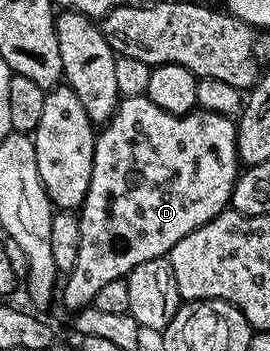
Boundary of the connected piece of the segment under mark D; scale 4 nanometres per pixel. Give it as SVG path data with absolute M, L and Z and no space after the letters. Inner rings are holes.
M146 95L124 97L113 116L96 133L93 142L91 186L79 209L79 258L75 270L64 277L59 292L59 300L65 303L69 314L90 307L95 294L99 294L107 282L128 277L129 272L143 262L168 257L179 238L187 238L187 234L199 230L199 226L226 211L233 199L238 175L237 126L230 117L200 110L175 116L167 110L159 110L159 106Z

